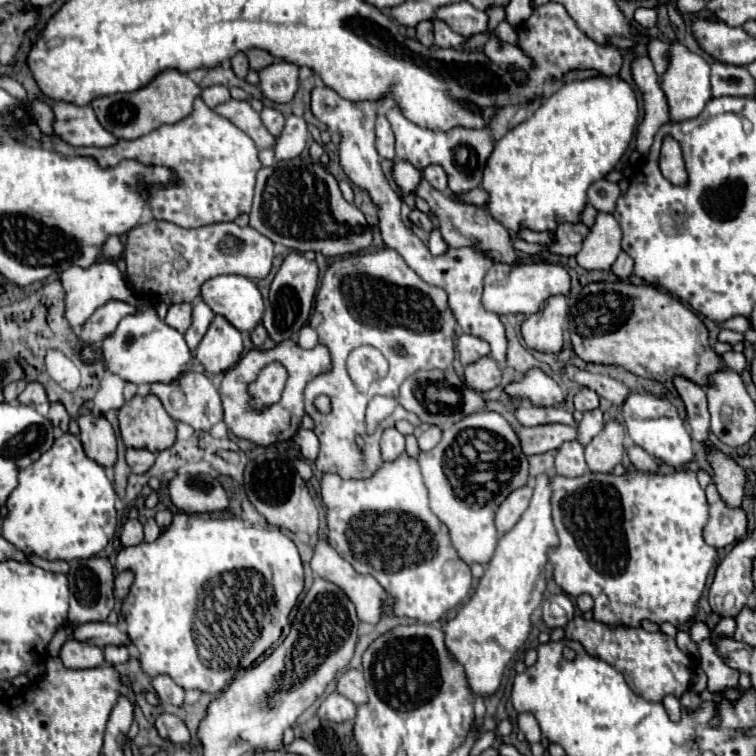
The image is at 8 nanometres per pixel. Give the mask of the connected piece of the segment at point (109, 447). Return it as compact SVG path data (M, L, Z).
M83 414L77 424L81 428L79 438L85 454L103 468L113 468L117 462L117 442L111 424L103 416L93 418L91 414Z

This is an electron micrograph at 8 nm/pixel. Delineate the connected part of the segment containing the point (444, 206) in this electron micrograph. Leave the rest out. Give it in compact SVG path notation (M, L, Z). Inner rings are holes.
M421 176L421 182L419 182L415 194L421 196L423 200L427 200L431 212L435 212L437 228L441 230L441 236L447 242L447 246L451 246L451 248L471 246L475 250L483 250L495 262L503 262L503 264L515 264L517 262L517 256L515 256L515 250L511 246L511 238L509 238L507 228L503 224L499 224L497 220L493 220L493 216L485 208L477 208L471 204L463 204L463 202L447 198L443 192L437 192L425 180L425 176Z

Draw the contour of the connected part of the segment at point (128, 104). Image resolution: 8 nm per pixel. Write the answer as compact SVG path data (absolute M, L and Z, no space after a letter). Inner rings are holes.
M165 70L159 78L153 80L153 84L141 90L129 94L103 96L93 100L91 106L97 114L97 120L107 132L123 140L135 140L163 124L175 124L185 116L189 116L189 112L193 112L193 100L197 96L201 96L201 86L195 84L187 74L177 70Z

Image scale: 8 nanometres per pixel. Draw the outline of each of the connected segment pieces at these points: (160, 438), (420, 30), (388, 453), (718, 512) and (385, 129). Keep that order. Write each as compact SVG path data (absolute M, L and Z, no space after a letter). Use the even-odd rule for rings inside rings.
M153 394L133 396L119 410L119 430L125 446L161 452L175 444L177 422Z
M423 20L421 24L417 24L417 40L425 46L433 46L433 22L431 20Z
M389 428L381 436L381 454L385 462L397 460L405 452L405 436L399 434L395 428Z
M713 482L705 488L705 492L709 500L709 522L703 532L705 542L719 550L743 540L747 536L747 518L743 510L727 508L719 498L719 492Z
M377 116L375 130L377 130L377 152L379 152L379 156L385 160L393 160L395 158L395 136L391 132L389 120L385 116Z

